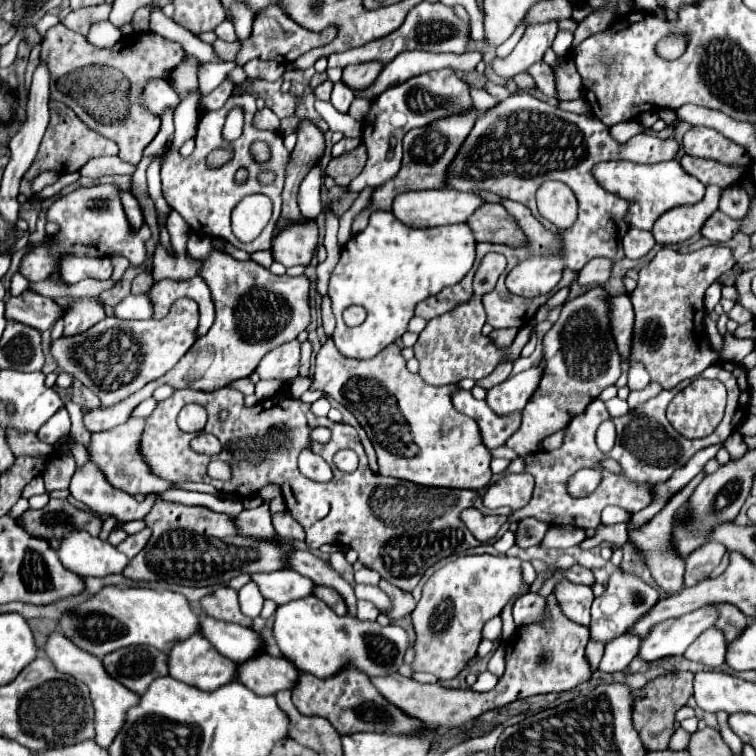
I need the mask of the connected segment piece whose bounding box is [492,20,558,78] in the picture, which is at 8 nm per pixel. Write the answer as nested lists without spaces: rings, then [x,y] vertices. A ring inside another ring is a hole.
[[[540,22],[530,24],[518,42],[518,46],[512,50],[508,58],[494,58],[492,66],[496,74],[512,78],[520,72],[526,72],[534,62],[540,62],[544,52],[552,46],[552,40],[558,32],[558,22]]]

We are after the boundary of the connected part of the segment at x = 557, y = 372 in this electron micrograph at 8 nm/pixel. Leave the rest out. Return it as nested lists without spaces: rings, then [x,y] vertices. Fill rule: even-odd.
[[[596,286],[586,294],[564,302],[560,318],[546,332],[542,340],[542,360],[546,362],[542,380],[522,412],[522,426],[506,442],[518,456],[534,454],[546,436],[566,428],[604,388],[616,384],[620,378],[622,358],[608,328],[606,296],[608,292],[602,286]]]

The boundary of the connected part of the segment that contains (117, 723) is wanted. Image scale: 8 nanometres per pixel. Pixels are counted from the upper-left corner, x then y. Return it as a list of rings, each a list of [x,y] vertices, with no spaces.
[[[52,632],[42,648],[44,654],[48,654],[48,658],[52,660],[52,664],[56,664],[58,672],[64,672],[64,674],[70,674],[74,676],[76,680],[84,682],[88,688],[90,688],[90,696],[92,696],[92,706],[94,706],[94,712],[96,712],[96,738],[94,742],[100,746],[100,748],[108,748],[112,744],[112,740],[116,738],[118,730],[122,728],[124,724],[124,718],[126,718],[126,710],[132,708],[134,704],[138,704],[138,694],[130,692],[128,688],[124,688],[120,682],[116,682],[114,678],[108,676],[108,672],[104,670],[102,666],[102,660],[96,658],[96,656],[90,656],[88,652],[76,648],[66,636],[62,636],[62,632]]]

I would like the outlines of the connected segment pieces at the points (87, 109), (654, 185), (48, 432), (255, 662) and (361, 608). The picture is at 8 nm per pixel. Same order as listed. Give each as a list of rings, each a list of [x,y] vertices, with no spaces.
[[[58,24],[54,28],[50,28],[44,34],[42,40],[42,50],[40,50],[40,62],[48,66],[50,70],[50,100],[58,100],[62,104],[66,104],[68,108],[72,108],[78,118],[90,126],[92,130],[96,130],[98,134],[114,140],[120,148],[118,156],[128,162],[128,164],[138,164],[142,158],[144,148],[154,140],[154,136],[160,130],[160,120],[148,112],[144,112],[144,108],[140,108],[140,90],[144,88],[144,84],[150,78],[164,78],[168,72],[172,72],[182,60],[184,60],[184,50],[180,44],[170,42],[154,32],[132,32],[128,36],[122,36],[124,40],[118,40],[112,48],[94,48],[92,44],[88,44],[88,40],[78,34],[68,30],[64,24]]]
[[[622,160],[600,162],[594,166],[592,176],[604,190],[628,200],[628,216],[624,216],[624,220],[628,220],[630,228],[640,228],[640,230],[650,230],[654,220],[666,210],[680,204],[696,204],[704,196],[704,184],[700,184],[700,180],[696,180],[694,176],[686,174],[684,168],[678,164],[678,160],[660,162],[654,166],[652,164],[642,166]]]
[[[60,408],[40,430],[38,430],[38,438],[46,444],[56,444],[62,436],[70,434],[70,416],[66,412],[66,408]]]
[[[266,652],[256,654],[242,664],[236,664],[236,682],[244,684],[258,696],[270,696],[280,690],[290,690],[296,684],[298,670],[286,658],[274,658]]]
[[[358,600],[358,618],[360,620],[376,620],[380,614],[380,610],[368,602],[368,600]]]

